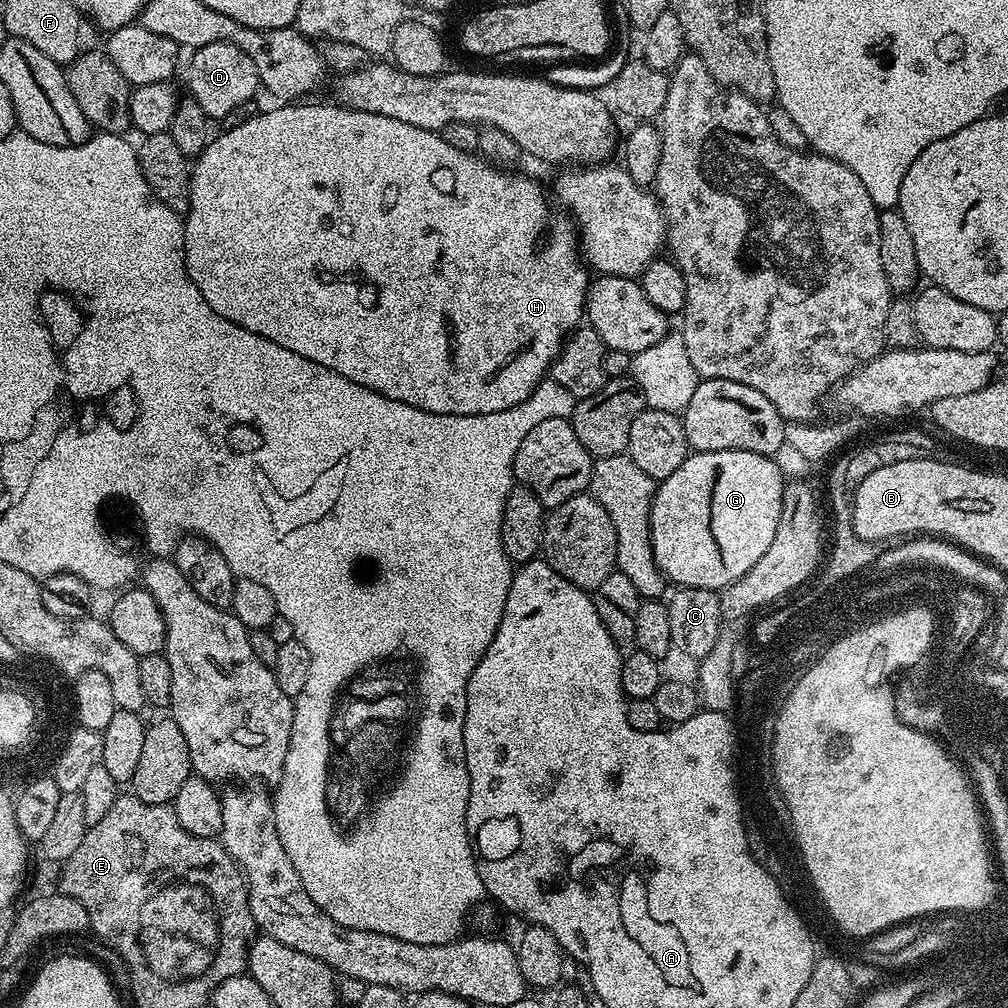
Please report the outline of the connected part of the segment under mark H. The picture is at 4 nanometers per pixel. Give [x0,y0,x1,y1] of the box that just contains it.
[184,102,590,416]

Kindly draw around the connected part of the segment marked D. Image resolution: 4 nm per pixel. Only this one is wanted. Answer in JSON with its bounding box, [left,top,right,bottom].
[187,42,261,118]

